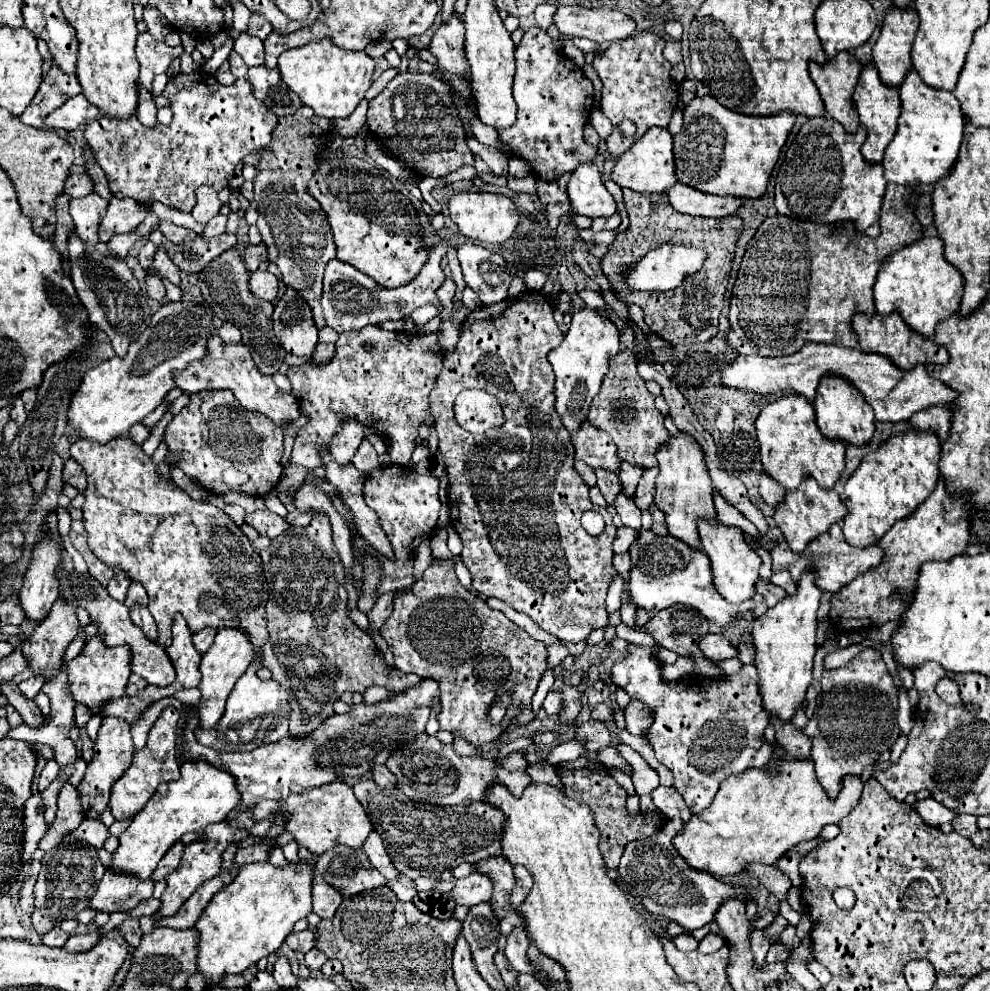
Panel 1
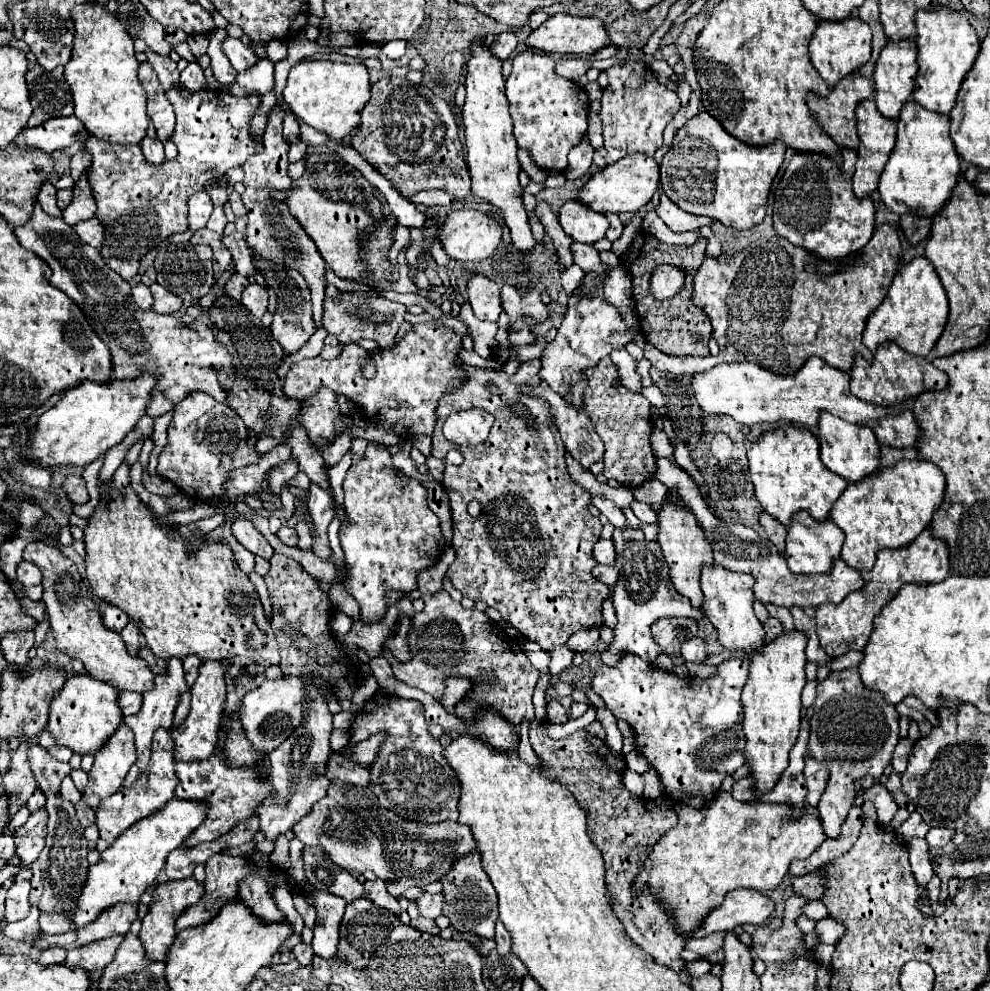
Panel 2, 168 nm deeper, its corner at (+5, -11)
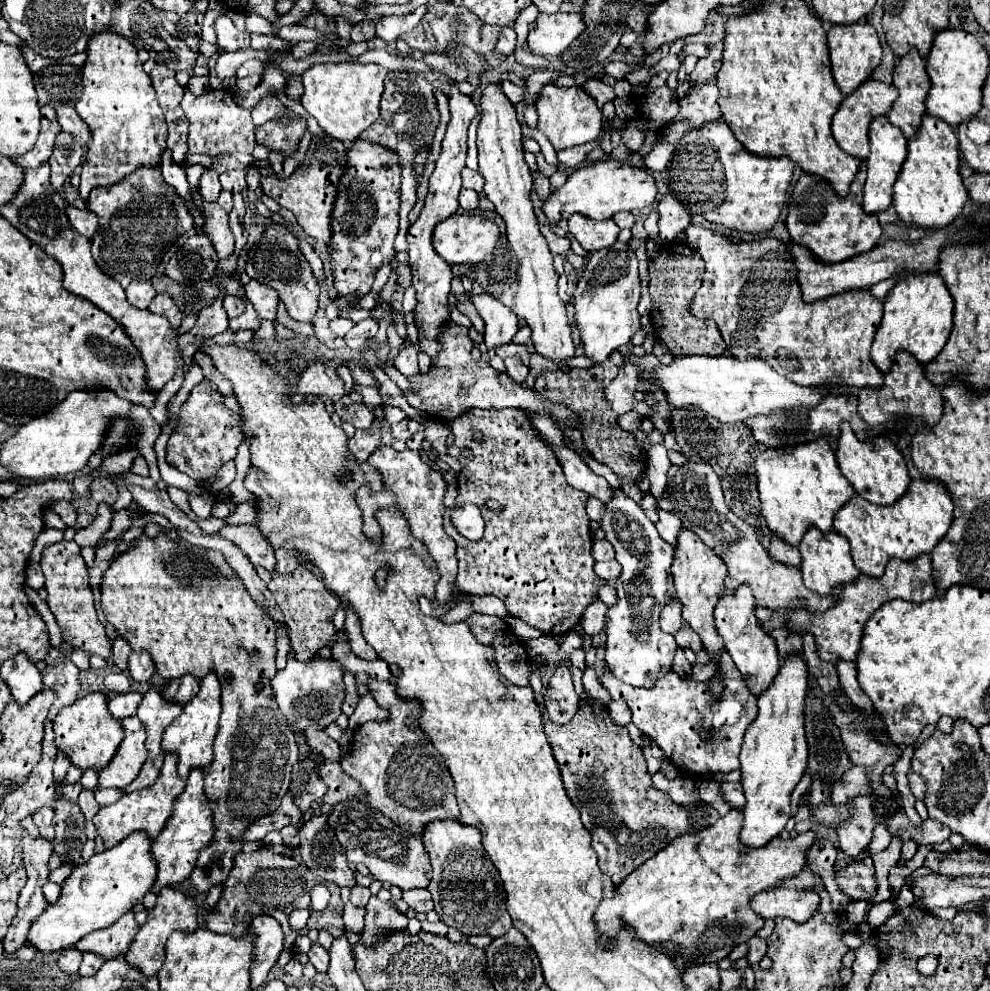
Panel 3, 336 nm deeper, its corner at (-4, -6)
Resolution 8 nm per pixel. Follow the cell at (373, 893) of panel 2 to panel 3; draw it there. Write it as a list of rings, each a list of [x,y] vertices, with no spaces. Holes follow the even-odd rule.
[[[377,894],[369,898],[369,904],[365,906],[365,930],[367,934],[361,934],[365,946],[373,946],[375,938],[379,934],[385,934],[387,930],[405,930],[407,928],[407,916],[399,912],[393,904],[393,900],[381,900]]]

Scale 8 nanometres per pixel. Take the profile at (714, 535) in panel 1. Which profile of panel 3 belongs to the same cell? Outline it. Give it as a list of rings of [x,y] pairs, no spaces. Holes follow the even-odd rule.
[[[739,586],[737,590],[725,590],[725,594],[721,594],[715,606],[715,622],[717,622],[719,636],[723,636],[725,650],[731,654],[739,672],[747,676],[745,680],[751,692],[759,696],[759,692],[763,692],[775,678],[781,658],[779,658],[773,636],[769,636],[761,628],[761,622],[755,616],[755,598],[751,594],[751,586]]]

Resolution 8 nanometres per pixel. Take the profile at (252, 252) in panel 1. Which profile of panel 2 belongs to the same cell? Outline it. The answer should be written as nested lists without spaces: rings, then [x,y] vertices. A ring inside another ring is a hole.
[[[234,273],[234,275],[230,277],[230,281],[226,283],[224,291],[230,295],[230,299],[240,301],[240,295],[242,295],[242,291],[244,291],[246,285],[248,285],[248,279],[246,279],[244,275],[240,275],[240,273]]]

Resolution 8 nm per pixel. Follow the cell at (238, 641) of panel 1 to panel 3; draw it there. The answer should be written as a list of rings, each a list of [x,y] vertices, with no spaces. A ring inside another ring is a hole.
[[[207,674],[201,680],[201,690],[183,706],[183,714],[167,728],[163,734],[163,750],[177,752],[179,756],[179,776],[187,780],[191,768],[207,768],[213,762],[213,740],[219,728],[219,714],[221,714],[221,684],[215,674]]]

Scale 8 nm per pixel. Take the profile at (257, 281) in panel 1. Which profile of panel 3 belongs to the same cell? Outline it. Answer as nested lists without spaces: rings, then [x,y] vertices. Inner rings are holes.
[[[251,280],[249,284],[245,284],[245,294],[247,294],[249,302],[255,306],[257,314],[259,314],[261,318],[275,320],[279,296],[277,296],[277,292],[275,292],[271,286],[261,284],[261,282],[257,282],[257,280]]]

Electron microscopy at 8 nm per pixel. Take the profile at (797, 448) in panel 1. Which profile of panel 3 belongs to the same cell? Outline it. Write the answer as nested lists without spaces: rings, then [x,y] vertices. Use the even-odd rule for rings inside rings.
[[[823,438],[791,448],[763,450],[755,458],[755,474],[767,526],[791,546],[799,544],[807,526],[815,526],[823,532],[831,530],[837,510],[855,494],[837,466],[833,448]]]

